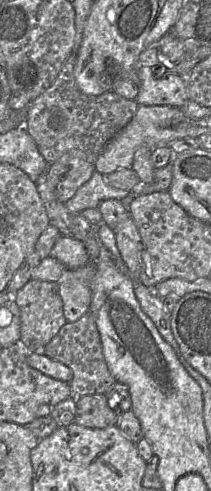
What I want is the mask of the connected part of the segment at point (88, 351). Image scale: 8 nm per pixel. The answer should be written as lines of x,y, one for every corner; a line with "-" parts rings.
91,311
75,322
66,322
42,352
72,370
73,378
69,385
74,397
106,394
116,381
105,361
100,334

